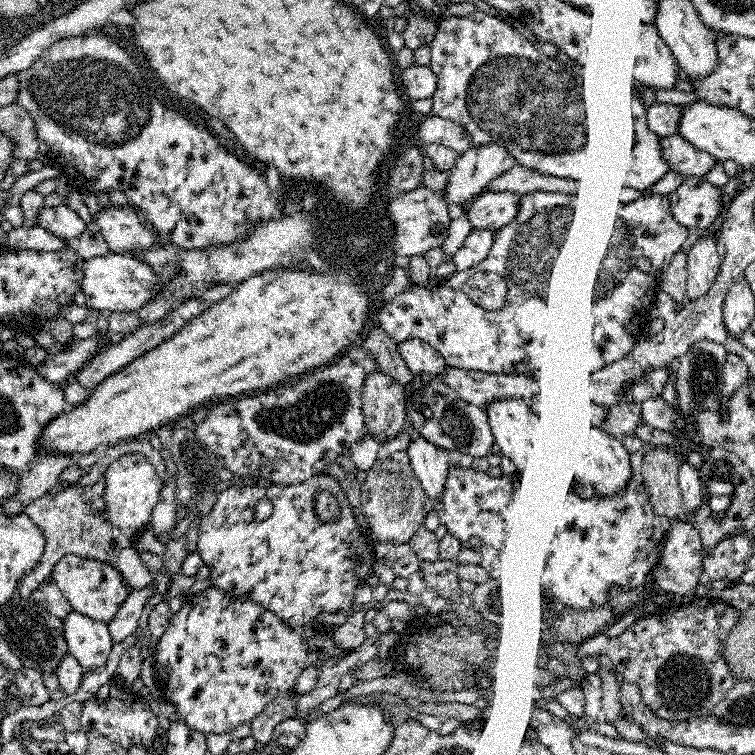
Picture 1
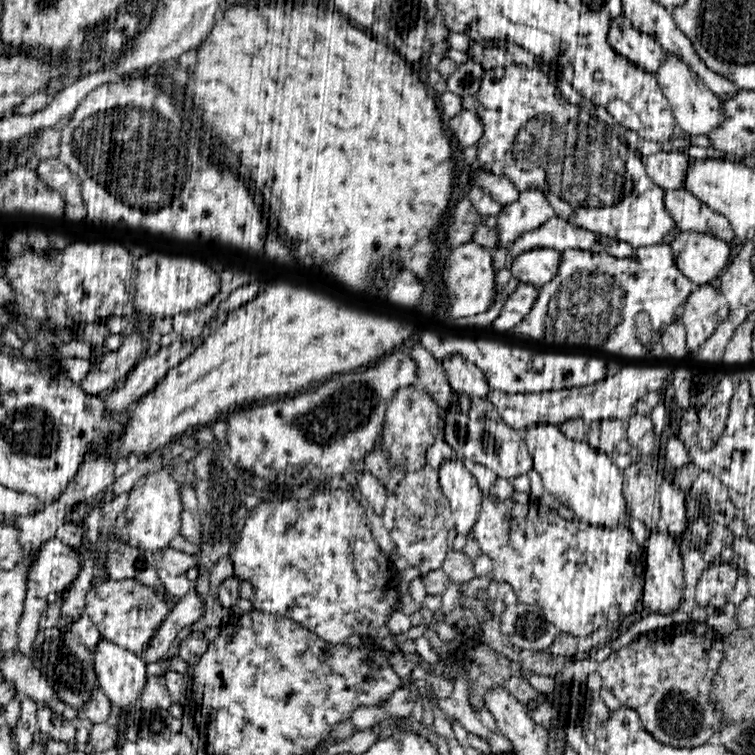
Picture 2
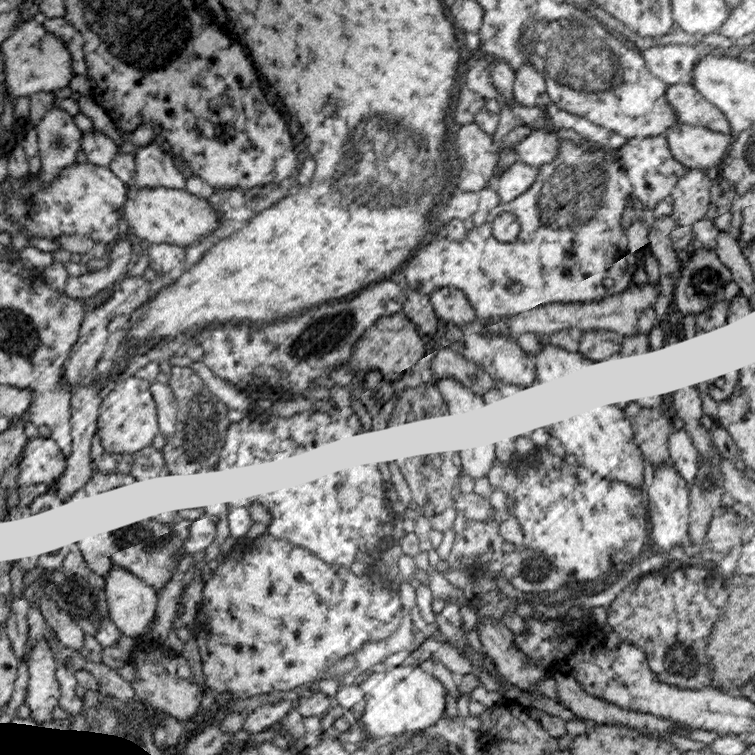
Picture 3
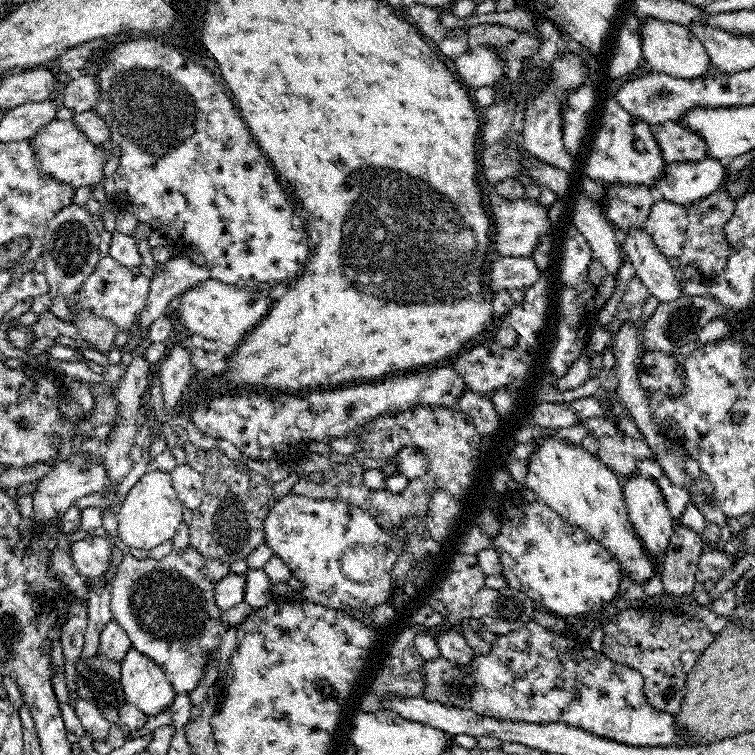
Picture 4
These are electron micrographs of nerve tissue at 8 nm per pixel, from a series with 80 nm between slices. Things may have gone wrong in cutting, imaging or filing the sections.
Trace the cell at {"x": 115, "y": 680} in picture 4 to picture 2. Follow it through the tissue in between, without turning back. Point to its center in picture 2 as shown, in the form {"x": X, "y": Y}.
{"x": 69, "y": 666}

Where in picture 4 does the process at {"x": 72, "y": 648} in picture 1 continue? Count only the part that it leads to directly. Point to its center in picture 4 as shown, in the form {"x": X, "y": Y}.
{"x": 147, "y": 687}

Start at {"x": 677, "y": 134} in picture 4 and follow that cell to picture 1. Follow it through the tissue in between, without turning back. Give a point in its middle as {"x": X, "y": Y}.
{"x": 677, "y": 153}

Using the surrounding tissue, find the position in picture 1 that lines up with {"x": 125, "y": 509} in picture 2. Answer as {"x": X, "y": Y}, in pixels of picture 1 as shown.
{"x": 97, "y": 489}

